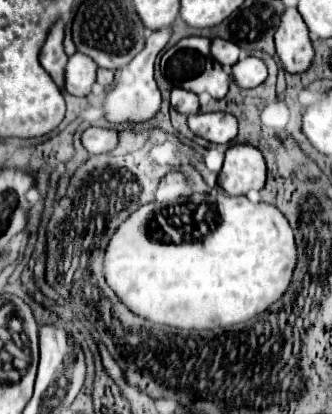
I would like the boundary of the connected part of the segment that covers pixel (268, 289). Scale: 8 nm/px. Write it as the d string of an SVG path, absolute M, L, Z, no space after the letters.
M194 194L176 202L140 206L112 236L104 278L120 300L138 316L186 330L234 326L268 310L288 292L298 262L296 240L286 216L272 204L252 204L246 196Z

